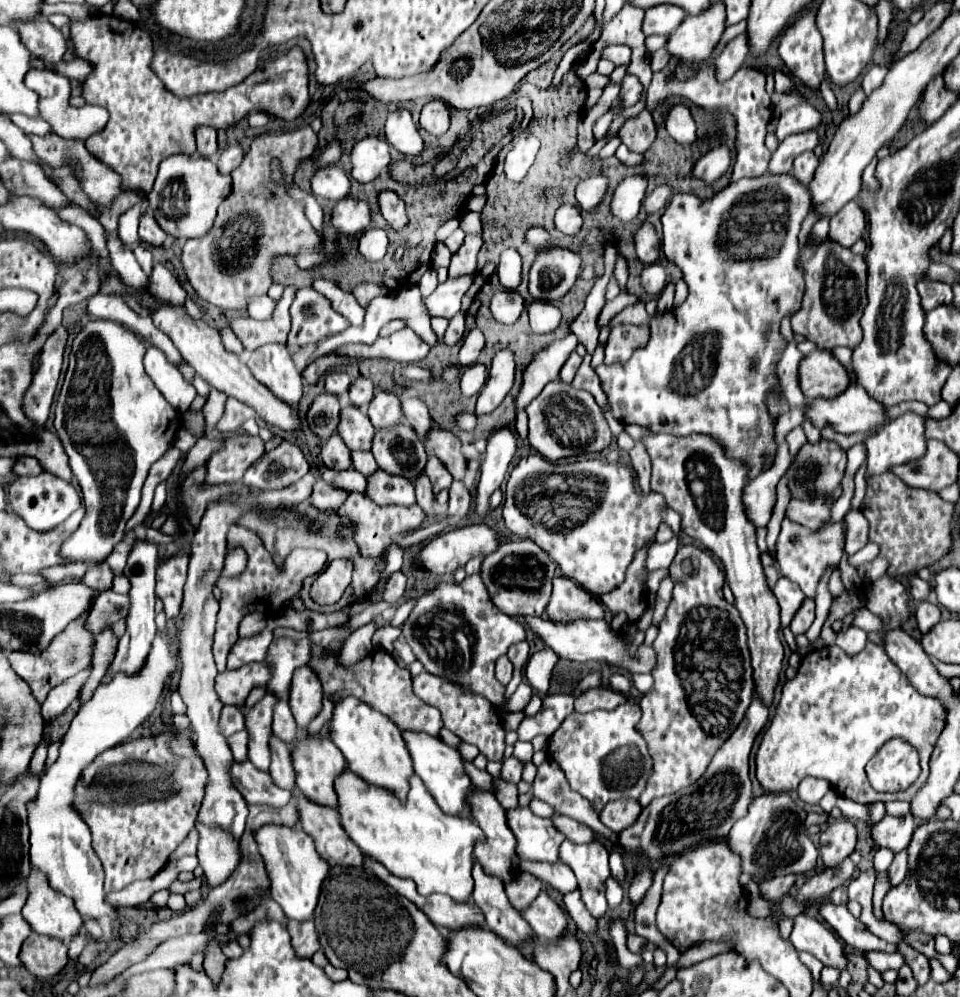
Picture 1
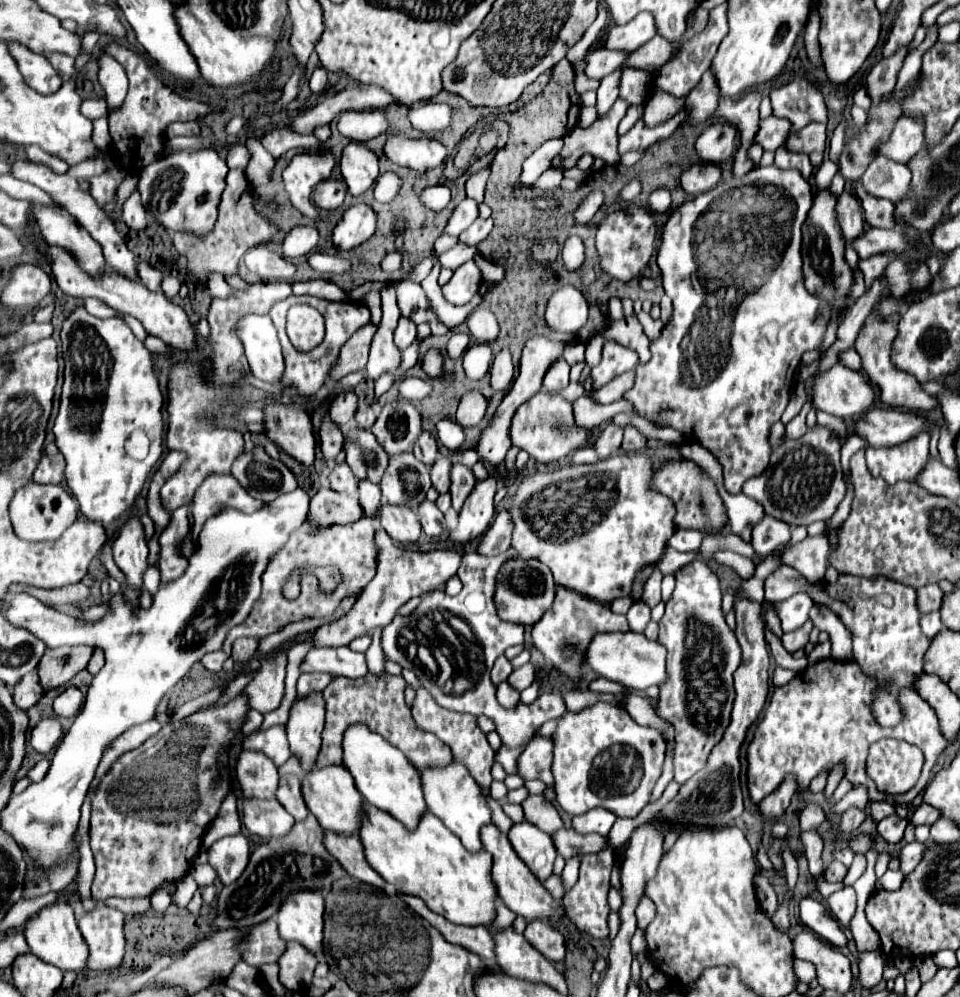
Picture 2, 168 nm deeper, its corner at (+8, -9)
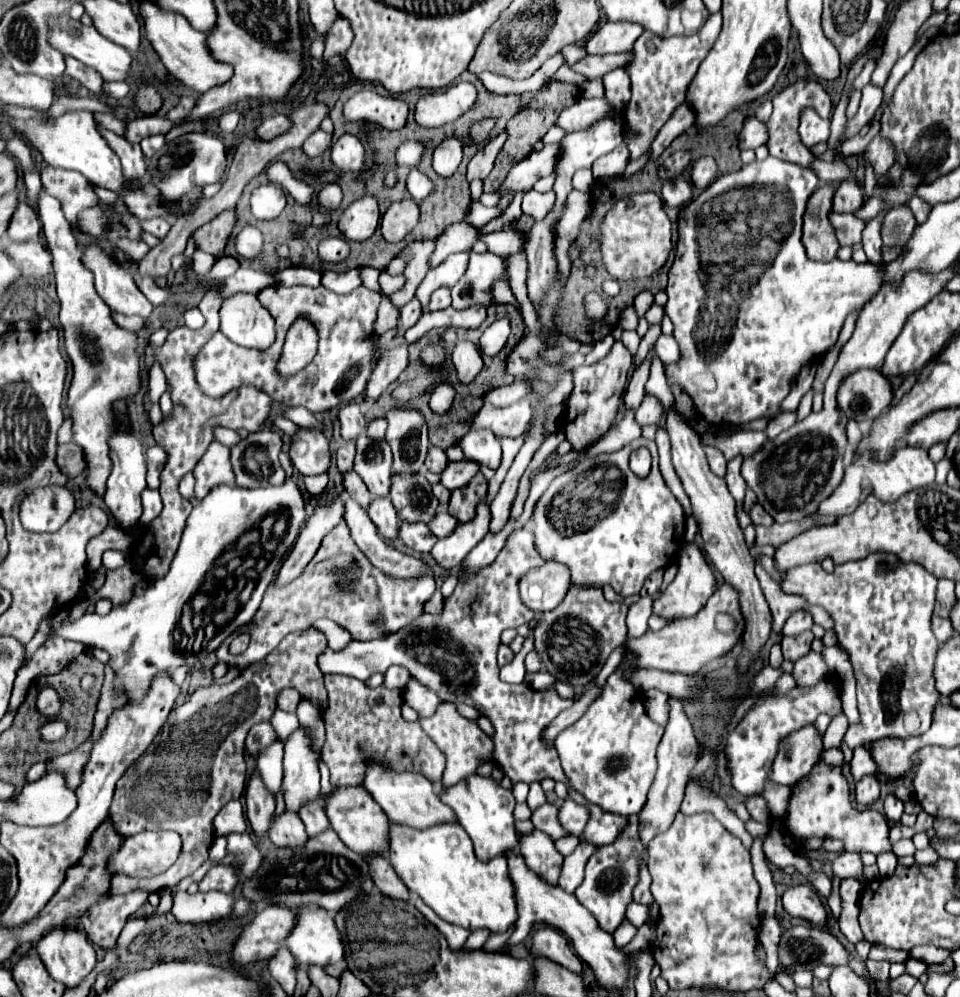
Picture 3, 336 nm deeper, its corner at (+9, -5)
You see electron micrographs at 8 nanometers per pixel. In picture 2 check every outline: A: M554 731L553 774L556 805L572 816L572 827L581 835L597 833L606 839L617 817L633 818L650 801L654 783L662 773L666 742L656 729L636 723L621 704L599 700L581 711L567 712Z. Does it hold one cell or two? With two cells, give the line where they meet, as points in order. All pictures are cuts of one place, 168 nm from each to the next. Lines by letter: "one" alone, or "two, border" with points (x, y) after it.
A: two, border (572, 816), (601, 806), (609, 810), (616, 818)

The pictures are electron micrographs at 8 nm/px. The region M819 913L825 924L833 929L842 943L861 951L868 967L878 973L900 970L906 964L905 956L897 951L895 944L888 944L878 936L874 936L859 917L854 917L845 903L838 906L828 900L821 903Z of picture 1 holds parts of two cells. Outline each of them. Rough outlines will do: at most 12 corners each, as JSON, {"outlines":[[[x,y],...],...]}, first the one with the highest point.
{"outlines":[[[845,903],[819,910],[842,943],[861,952],[897,951],[874,936]],[[863,951],[868,967],[878,973],[900,970],[902,952]]]}

